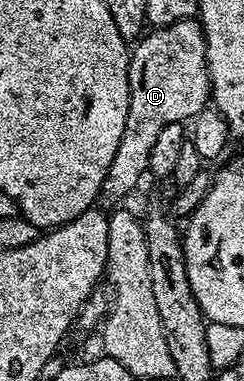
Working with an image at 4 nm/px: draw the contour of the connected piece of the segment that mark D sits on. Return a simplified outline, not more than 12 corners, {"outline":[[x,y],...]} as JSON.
{"outline":[[199,21],[149,29],[128,59],[130,112],[103,197],[145,177],[166,124],[209,105]]}

